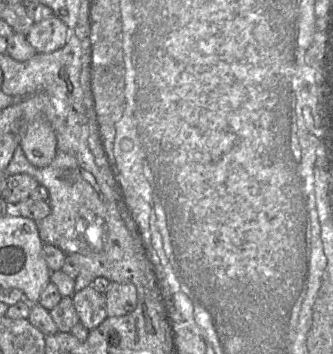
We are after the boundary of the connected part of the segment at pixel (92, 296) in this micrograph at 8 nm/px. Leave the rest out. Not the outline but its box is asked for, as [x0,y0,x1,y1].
[71,285,108,331]

